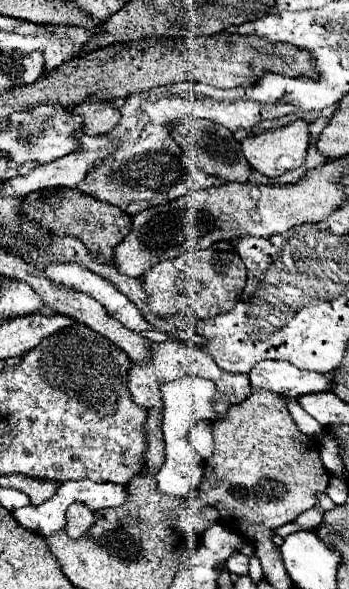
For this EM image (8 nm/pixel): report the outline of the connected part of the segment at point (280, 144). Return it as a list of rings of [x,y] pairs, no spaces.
[[[299,118],[287,126],[281,126],[281,128],[273,128],[273,130],[267,130],[267,132],[261,132],[261,134],[255,134],[255,136],[249,136],[241,142],[241,150],[245,154],[245,158],[249,160],[251,168],[255,168],[257,172],[265,174],[267,178],[277,178],[281,174],[285,174],[287,170],[293,170],[293,168],[299,168],[303,162],[305,162],[305,154],[307,154],[307,148],[309,148],[309,142],[311,142],[311,130],[309,130],[309,122]]]

